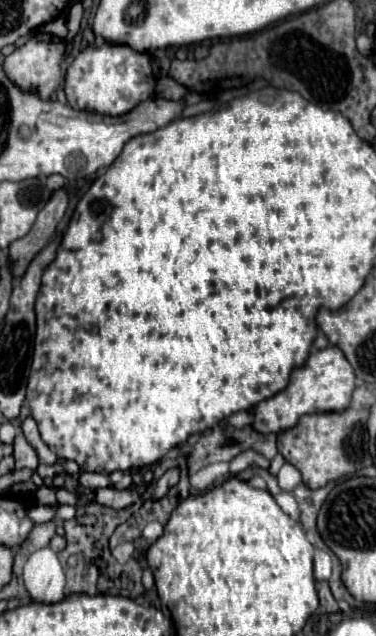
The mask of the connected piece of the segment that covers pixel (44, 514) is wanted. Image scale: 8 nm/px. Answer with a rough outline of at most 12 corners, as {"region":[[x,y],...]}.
{"region":[[59,503],[33,505],[29,517],[35,523],[45,523],[55,517]]}

